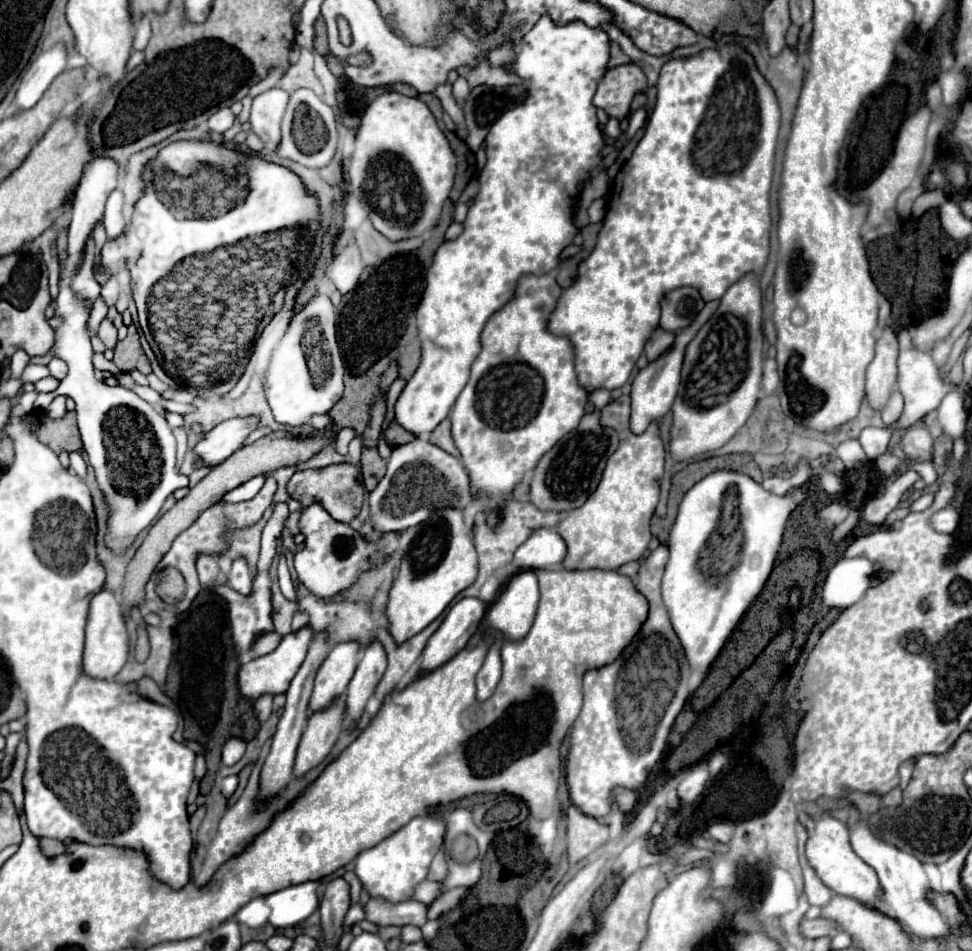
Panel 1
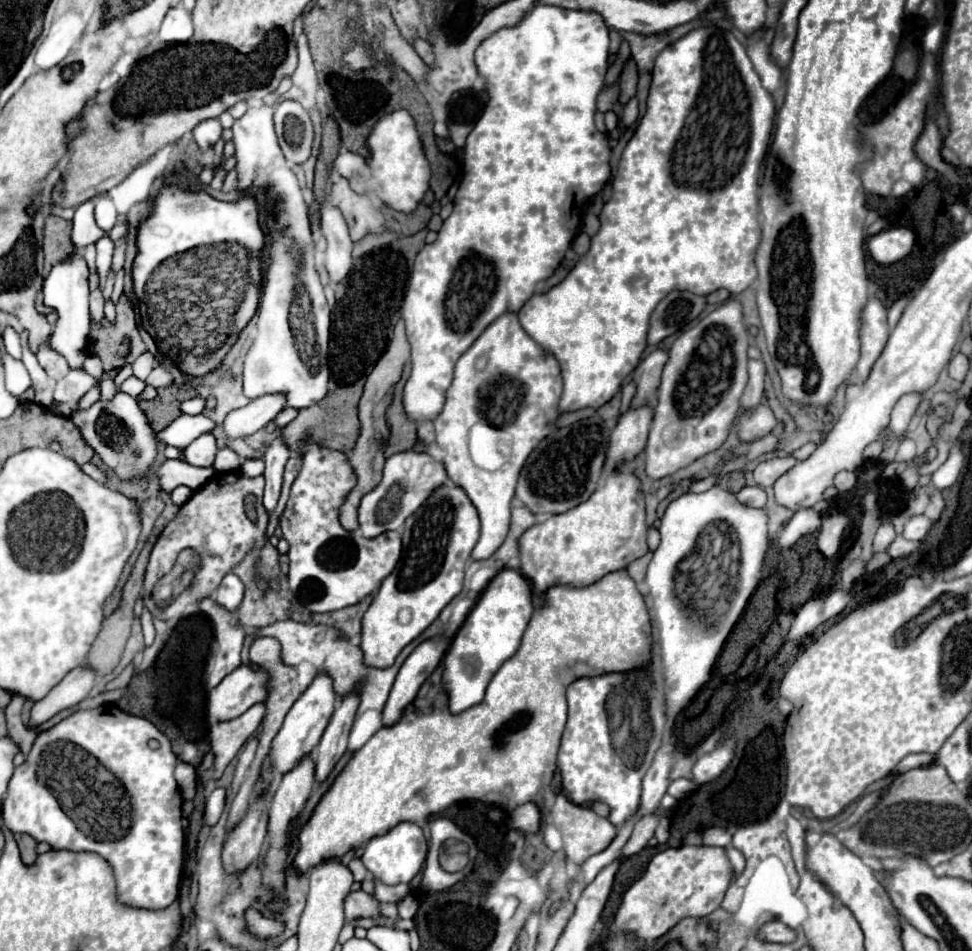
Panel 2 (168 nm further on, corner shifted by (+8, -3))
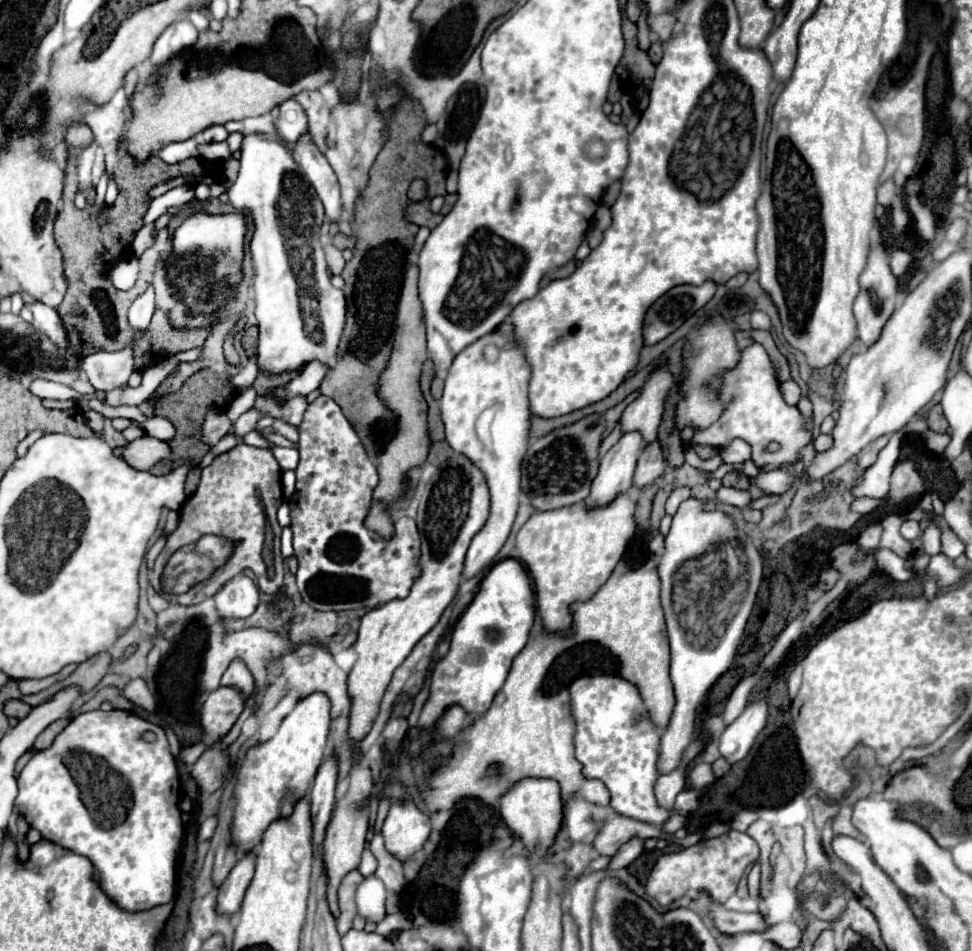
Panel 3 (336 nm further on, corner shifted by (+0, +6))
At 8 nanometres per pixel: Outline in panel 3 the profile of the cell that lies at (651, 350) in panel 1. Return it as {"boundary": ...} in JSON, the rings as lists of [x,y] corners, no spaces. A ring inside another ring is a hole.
{"boundary":[[[657,368],[643,386],[643,392],[633,400],[621,416],[621,434],[639,432],[643,436],[643,448],[657,440],[657,428],[663,416],[663,402],[673,384],[673,376],[667,368]]]}

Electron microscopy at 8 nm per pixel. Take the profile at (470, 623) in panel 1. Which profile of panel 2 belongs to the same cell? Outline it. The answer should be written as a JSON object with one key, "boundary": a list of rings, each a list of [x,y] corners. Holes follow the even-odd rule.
{"boundary":[[[439,635],[435,639],[423,641],[407,657],[407,661],[403,663],[403,667],[393,683],[391,695],[385,703],[383,725],[393,725],[401,717],[403,709],[415,699],[423,681],[437,669],[437,665],[441,663],[449,645],[451,645],[451,639],[447,639],[445,635]]]}

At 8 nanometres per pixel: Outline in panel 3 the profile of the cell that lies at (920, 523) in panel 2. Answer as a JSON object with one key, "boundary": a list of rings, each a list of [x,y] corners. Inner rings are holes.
{"boundary":[[[915,520],[903,522],[903,524],[901,524],[901,536],[903,536],[905,540],[915,540],[915,538],[919,538],[919,536],[921,536],[919,522],[915,522]]]}

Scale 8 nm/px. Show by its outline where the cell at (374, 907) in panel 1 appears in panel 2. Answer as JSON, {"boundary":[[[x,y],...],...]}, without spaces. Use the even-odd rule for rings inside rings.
{"boundary":[[[361,889],[355,893],[349,893],[345,899],[345,919],[353,921],[359,917],[367,917],[367,919],[383,917],[379,901],[375,899],[375,895],[369,895]]]}

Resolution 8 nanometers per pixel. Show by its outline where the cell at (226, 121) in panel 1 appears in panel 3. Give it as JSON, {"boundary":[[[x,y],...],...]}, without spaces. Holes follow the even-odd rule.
{"boundary":[[[211,126],[205,132],[201,132],[201,142],[223,142],[229,136],[229,132],[223,126]]]}

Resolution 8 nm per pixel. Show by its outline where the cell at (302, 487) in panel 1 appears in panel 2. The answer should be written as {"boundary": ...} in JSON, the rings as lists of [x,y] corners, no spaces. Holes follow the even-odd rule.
{"boundary":[[[399,321],[395,325],[395,331],[393,331],[393,339],[389,343],[389,349],[385,351],[385,355],[377,361],[375,369],[369,373],[367,377],[367,383],[365,383],[365,391],[363,391],[363,397],[359,401],[359,423],[361,423],[361,429],[359,429],[359,439],[355,443],[355,449],[353,453],[349,455],[349,463],[351,463],[351,469],[355,471],[357,475],[357,485],[349,491],[345,503],[339,507],[339,521],[341,521],[341,527],[347,529],[347,531],[355,531],[357,529],[357,507],[359,507],[359,501],[365,493],[369,493],[381,479],[381,469],[383,469],[383,463],[385,463],[385,457],[383,457],[383,445],[387,441],[387,435],[389,435],[389,429],[387,429],[387,423],[385,423],[385,409],[387,405],[391,403],[391,393],[393,393],[393,385],[401,379],[401,371],[403,371],[403,365],[405,361],[409,359],[409,341],[405,337],[405,323]]]}

